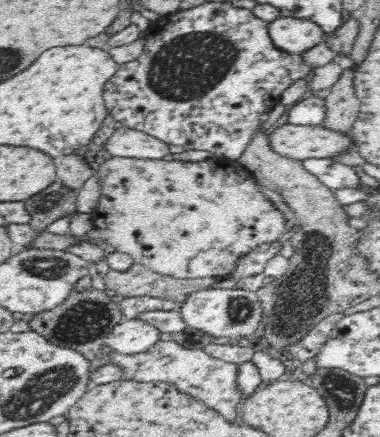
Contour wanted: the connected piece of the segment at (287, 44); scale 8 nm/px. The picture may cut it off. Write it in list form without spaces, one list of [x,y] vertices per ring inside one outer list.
[[[279,17],[268,24],[268,34],[277,50],[302,55],[322,41],[323,30],[301,18]]]

